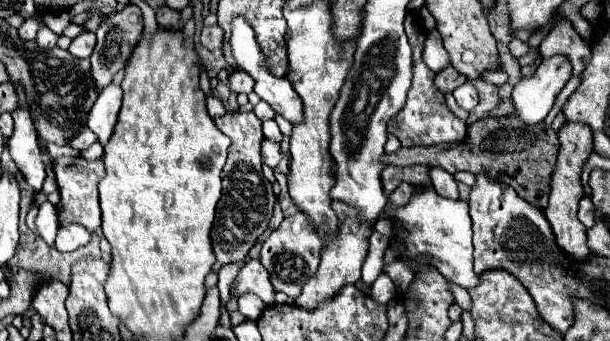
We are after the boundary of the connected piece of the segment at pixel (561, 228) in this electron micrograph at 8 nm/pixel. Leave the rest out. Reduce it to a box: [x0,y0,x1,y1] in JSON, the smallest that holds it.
[544,121,592,259]

